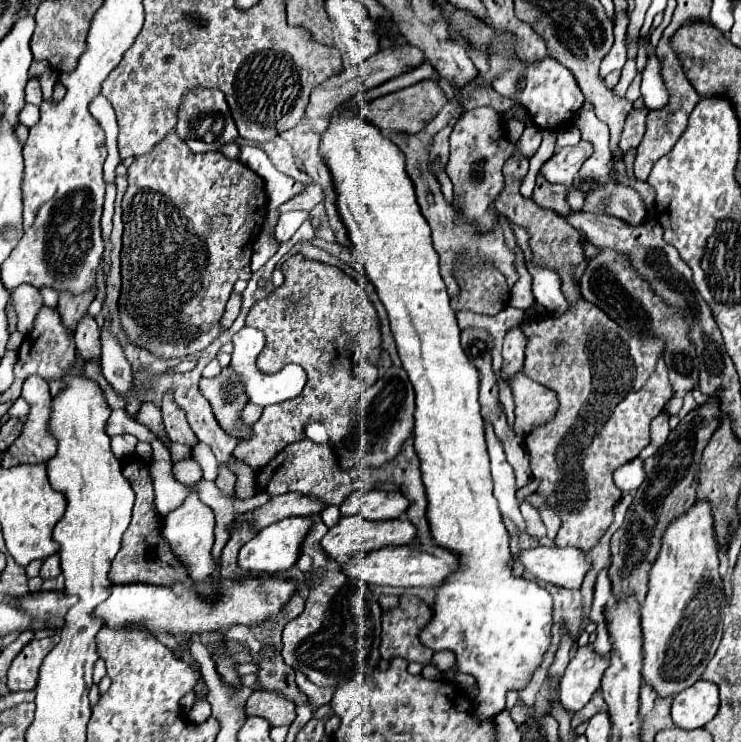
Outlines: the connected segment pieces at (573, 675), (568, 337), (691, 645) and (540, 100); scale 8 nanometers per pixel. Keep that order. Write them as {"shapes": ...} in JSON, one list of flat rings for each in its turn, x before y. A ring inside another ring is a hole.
{"shapes":[[[589,646,579,648,571,658,561,684,559,684,559,700,565,710,579,712,593,696,593,692,601,686,603,672,607,668,607,660,597,656]],[[585,300,571,304,563,316,547,316,539,324,525,322,523,328,527,328,529,338,525,374,559,394,555,418,525,438,527,452,531,450,531,472,539,480,537,494,561,516,555,544,561,548,573,546,587,554,613,524,613,508,621,498,621,490,613,484,613,470,637,458,649,444,649,422,663,412,667,400,673,396,663,362,663,340,643,340,627,334,603,310]],[[697,500,667,526,661,538,661,550,649,572,649,592,641,606,641,674,659,696,677,694,701,678,719,646,725,606,711,506,707,500]],[[547,58,539,64,515,62,509,68,509,72,505,72,493,80,493,88,507,98,519,100,527,108,531,120,537,126,547,128,547,130,555,130,555,128,571,122,573,114,583,106,583,92,579,90,573,74,563,64,559,64,555,58],[521,80,525,80,523,88,519,88]]]}

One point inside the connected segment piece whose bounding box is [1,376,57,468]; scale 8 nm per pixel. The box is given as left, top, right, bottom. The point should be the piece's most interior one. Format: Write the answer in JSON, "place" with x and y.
{"place":[35,445]}

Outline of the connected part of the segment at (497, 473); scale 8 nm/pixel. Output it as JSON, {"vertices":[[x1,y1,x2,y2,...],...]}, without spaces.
{"vertices":[[487,424,485,430,485,438,487,438,487,448,489,448,489,456,491,456,491,476,493,476,493,494,499,502,499,510,503,518,511,518,520,530,525,530,525,520,519,512,519,504,515,500,515,476,513,476,513,468,511,464,505,460,501,442,497,440,497,436,493,434,493,426]]}

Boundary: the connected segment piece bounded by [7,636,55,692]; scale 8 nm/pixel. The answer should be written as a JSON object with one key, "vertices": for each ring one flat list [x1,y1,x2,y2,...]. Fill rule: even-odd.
{"vertices":[[43,638,43,640,31,640,11,662,9,672,7,672,7,686,11,692,17,690,33,690,37,684,37,672,43,662,43,658,51,652,55,646,55,640]]}

